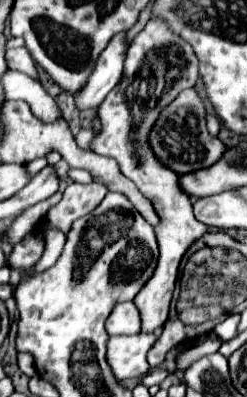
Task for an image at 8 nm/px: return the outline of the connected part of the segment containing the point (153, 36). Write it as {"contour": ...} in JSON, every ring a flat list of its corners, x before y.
{"contour":[[151,18,129,46,121,82,107,94,107,98,99,106,103,132,91,140,91,150,115,158,119,162,121,172,129,180,133,180,135,186,153,202,161,218,161,224,155,228,159,242,159,264,155,268,155,276,151,276,151,280,141,288,139,296,135,296,133,300,141,314,143,334,153,334,167,322,179,262,185,250,207,232,207,226,195,220,187,192,179,188,179,174,167,168,155,156,149,144,151,128,155,126,161,110,167,104,171,104,181,94,181,90,193,88,197,80,199,80,199,60,191,44,185,44,181,42,181,38,173,36,169,24,165,24,163,20]]}

